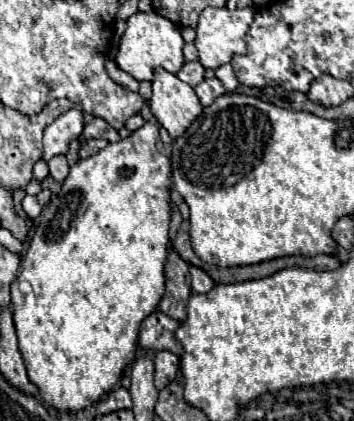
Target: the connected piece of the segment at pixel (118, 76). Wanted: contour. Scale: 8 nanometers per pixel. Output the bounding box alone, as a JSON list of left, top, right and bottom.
[105,59,139,93]

